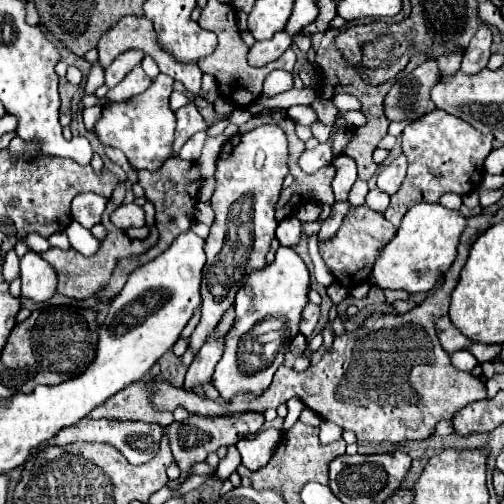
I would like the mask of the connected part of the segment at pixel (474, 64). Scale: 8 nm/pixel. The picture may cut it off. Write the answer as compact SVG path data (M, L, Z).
M482 23L462 57L460 71L466 75L474 75L474 73L482 71L488 63L488 57L490 57L490 43L492 43L492 33L490 33L488 25Z

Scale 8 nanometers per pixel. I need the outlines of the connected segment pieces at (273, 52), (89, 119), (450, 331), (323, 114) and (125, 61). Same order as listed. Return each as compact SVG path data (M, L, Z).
M286 31L276 33L268 41L256 41L248 53L248 63L252 67L264 67L270 61L276 61L290 45L292 45L292 37Z
M100 105L86 107L86 109L84 109L84 125L86 125L86 129L94 133L96 123L100 121L100 117L102 117L102 107L100 107Z
M448 315L440 317L440 321L436 323L436 333L438 333L442 347L448 353L454 353L454 351L460 351L460 349L466 349L468 345L472 345L472 341L464 333L460 333L458 327L454 327L454 323L450 321Z
M316 97L311 107L316 112L319 122L328 126L333 125L335 117L338 114L338 109L335 108L332 101Z
M130 49L130 51L118 55L118 57L112 61L112 65L106 69L106 85L108 85L110 89L116 87L116 85L126 77L126 73L142 61L142 57L144 57L144 53L138 51L138 49Z

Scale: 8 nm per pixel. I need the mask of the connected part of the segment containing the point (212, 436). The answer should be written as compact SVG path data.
M248 411L248 413L230 415L230 417L190 415L190 419L186 423L174 421L170 425L166 425L164 427L164 435L168 437L168 445L172 449L174 461L178 463L178 467L181 470L181 475L178 479L168 481L168 487L176 487L176 485L179 485L185 479L184 477L188 474L188 469L192 466L192 461L196 461L196 463L204 461L208 453L214 453L222 445L236 445L240 439L258 433L262 429L262 423L264 423L264 415L262 413Z

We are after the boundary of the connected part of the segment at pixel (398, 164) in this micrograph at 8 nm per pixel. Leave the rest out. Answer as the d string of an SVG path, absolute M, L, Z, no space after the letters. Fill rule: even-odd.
M400 155L398 159L394 159L388 167L384 167L378 173L378 183L376 185L378 185L380 191L384 191L388 195L394 195L400 189L404 177L406 177L406 157Z

